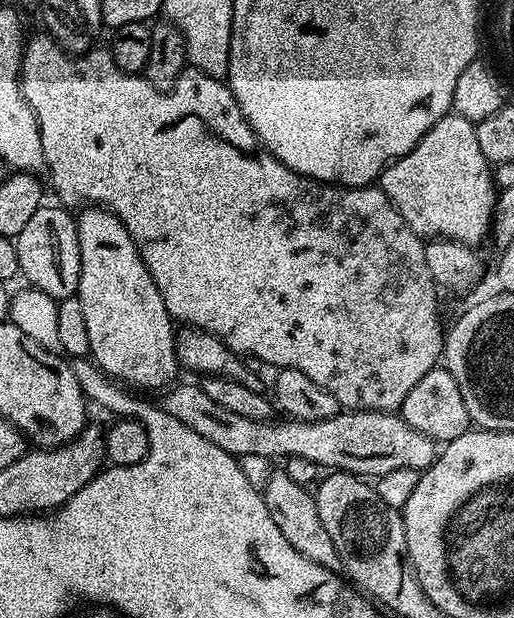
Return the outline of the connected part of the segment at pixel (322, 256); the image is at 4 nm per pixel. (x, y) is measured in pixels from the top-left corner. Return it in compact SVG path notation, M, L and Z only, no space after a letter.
M39 34L39 35L40 35L40 36L36 36L36 37L34 37L34 38L33 38L33 40L32 40L32 37L31 37L31 39L29 39L29 40L28 40L28 41L27 41L27 43L25 43L25 46L24 46L24 58L23 58L23 60L21 60L21 61L20 61L20 92L21 92L21 93L22 93L22 95L23 95L23 96L24 96L24 101L25 101L25 102L27 102L27 103L28 103L28 105L29 105L29 106L30 106L30 110L31 110L31 111L32 111L32 113L33 113L33 114L34 114L34 118L35 118L35 119L36 119L36 121L37 121L37 122L38 122L38 126L39 126L39 127L40 127L40 137L41 137L41 138L42 138L42 154L43 154L43 155L44 155L44 167L45 167L45 169L46 169L46 177L47 177L47 176L48 176L48 180L49 180L49 181L48 181L48 180L47 180L47 183L48 183L48 184L49 184L49 185L50 185L50 188L51 188L51 184L50 184L50 183L52 183L52 188L53 188L53 190L54 190L54 191L56 191L56 196L57 196L57 198L58 198L58 199L60 199L60 200L57 200L57 201L59 201L59 203L60 203L60 204L61 204L61 205L64 205L64 206L73 206L73 205L72 205L72 204L76 204L76 203L78 203L78 202L79 202L79 200L88 200L88 201L84 201L84 202L87 202L87 203L88 203L88 204L89 204L89 205L92 205L92 206L99 206L99 207L102 207L102 208L106 208L106 209L108 209L108 211L109 211L109 212L112 212L112 213L113 213L113 214L114 214L114 215L116 215L116 216L117 216L117 218L119 218L119 220L120 220L120 221L121 221L121 222L122 222L122 226L126 226L126 230L127 230L127 231L128 231L128 233L129 233L129 234L130 234L130 238L134 238L134 242L135 242L135 243L136 243L136 249L137 249L137 250L139 250L139 251L140 251L140 257L141 257L141 258L142 258L142 262L143 262L143 263L144 263L144 265L145 265L145 266L146 266L146 270L150 270L150 278L154 278L154 286L158 286L158 294L162 294L162 302L163 302L163 303L164 303L164 305L165 305L165 306L166 306L166 310L167 310L167 311L168 311L168 312L169 312L169 314L170 314L170 315L171 315L171 316L172 316L172 319L173 319L173 321L176 321L176 322L179 322L179 323L180 323L180 324L181 324L181 325L184 325L184 326L191 326L191 327L193 327L193 328L202 328L202 329L205 329L205 330L207 330L207 331L209 331L209 332L213 332L213 334L215 334L215 335L216 335L216 336L217 336L217 337L218 337L218 339L220 339L220 340L221 340L221 342L222 342L222 343L223 343L223 344L225 344L225 345L226 345L226 346L227 346L227 348L228 348L228 349L229 349L229 350L231 350L231 352L235 352L235 353L237 353L237 354L245 354L245 353L244 353L244 352L249 352L249 354L250 354L250 355L252 355L252 356L257 356L257 358L258 358L258 359L260 359L260 360L261 360L261 362L262 362L262 363L264 363L264 364L273 364L273 366L274 366L274 367L273 367L273 369L276 369L276 370L279 370L279 369L281 369L281 368L293 368L293 369L294 369L294 370L302 370L302 374L306 374L306 378L310 378L310 379L312 379L312 381L314 381L314 382L318 382L318 386L322 386L322 390L330 390L330 394L334 394L334 398L338 398L338 402L339 402L339 403L340 403L340 406L341 406L341 409L344 409L344 410L363 410L363 411L365 411L365 412L391 412L391 413L395 413L395 412L396 412L396 411L397 411L397 410L398 410L398 409L400 409L400 407L401 407L401 406L402 406L402 402L403 402L403 401L404 401L404 399L405 399L405 398L406 398L406 394L410 394L410 390L411 390L411 388L412 388L412 387L414 387L414 386L415 386L415 384L417 384L417 382L418 382L418 381L419 381L419 380L420 380L420 379L422 379L422 377L423 377L423 376L425 376L425 375L426 375L426 373L427 373L427 372L429 372L429 370L430 370L430 369L431 369L431 368L435 368L435 367L437 367L437 365L439 365L439 364L440 364L440 363L441 363L441 360L442 360L442 353L443 353L443 350L444 350L444 337L445 337L445 335L446 335L446 328L445 328L445 325L443 325L443 326L442 326L442 325L440 325L440 304L439 304L439 302L438 302L438 301L436 301L436 295L438 295L438 289L437 289L437 287L436 287L436 283L434 283L434 281L433 281L433 280L432 280L432 279L431 279L431 278L430 278L430 270L426 270L426 254L425 254L425 253L424 253L424 245L425 245L425 241L424 241L424 240L423 240L423 239L421 239L421 237L419 237L419 236L416 236L416 235L415 235L415 234L414 234L414 233L412 233L412 231L411 231L411 230L410 230L410 226L406 226L406 222L405 222L405 221L404 221L404 219L403 219L403 218L402 218L402 214L398 214L398 210L397 210L397 209L396 209L396 208L395 208L395 206L393 206L393 204L392 204L392 203L391 203L391 202L390 202L390 198L386 198L386 194L385 194L385 193L384 193L384 192L383 192L383 191L382 191L382 190L381 190L381 188L380 188L380 187L378 187L378 186L369 186L369 187L366 187L366 188L341 188L341 187L339 187L339 186L337 186L337 185L334 185L334 184L326 184L326 183L323 183L323 182L321 182L321 181L318 181L318 180L312 180L312 179L310 179L310 178L309 178L309 177L308 177L308 176L303 176L303 175L302 175L302 174L298 174L298 173L297 173L297 172L295 172L295 171L294 171L294 170L290 170L290 169L289 169L289 168L288 168L288 167L287 167L287 166L285 166L285 165L284 165L284 163L282 163L282 161L281 161L281 160L279 160L279 159L278 159L278 158L274 158L274 157L273 157L273 156L272 156L272 155L271 155L271 154L269 154L269 153L268 153L268 151L267 151L267 150L265 150L265 149L264 149L264 148L263 148L263 147L260 147L260 146L258 146L258 141L257 141L257 139L256 139L256 132L255 132L255 130L254 130L254 129L252 129L252 128L251 128L251 126L249 126L249 125L248 125L248 123L247 123L247 122L246 122L246 118L245 118L245 117L244 117L244 115L243 115L243 114L242 114L242 110L241 110L241 109L240 109L240 107L239 107L239 106L238 106L238 102L237 102L237 101L236 101L236 99L235 99L235 98L234 98L234 94L233 94L233 93L232 93L232 92L231 92L231 91L230 91L230 90L229 90L229 89L228 89L228 86L227 86L227 83L225 83L225 81L224 81L224 80L215 80L215 79L214 79L214 78L210 78L210 77L209 77L209 76L207 76L207 74L206 74L206 73L205 73L205 72L200 72L200 71L198 71L198 70L197 70L197 68L194 68L194 67L191 67L191 66L189 66L189 67L187 67L187 68L185 68L185 69L184 69L184 72L183 72L183 73L182 73L182 74L181 74L181 75L180 75L180 77L179 77L179 78L178 78L178 82L174 82L174 86L173 86L173 87L172 87L172 88L167 88L167 90L165 90L165 91L164 91L164 92L159 92L159 91L158 91L158 89L156 89L156 88L155 88L155 87L154 87L154 86L150 86L150 85L149 85L149 84L148 84L148 81L147 81L147 80L145 80L145 79L144 79L144 77L143 77L143 75L140 75L140 74L133 74L133 73L131 73L131 72L123 72L123 70L122 70L122 69L120 69L120 68L117 68L117 66L116 66L116 63L115 63L115 62L114 62L114 58L113 58L113 57L112 57L112 54L111 54L111 51L109 51L109 49L108 49L108 48L107 48L107 47L104 47L104 48L100 48L100 46L96 46L96 47L93 47L93 49L92 49L92 51L90 51L90 52L85 52L85 53L84 53L84 55L83 55L83 56L74 56L74 55L71 55L71 54L69 54L69 53L67 53L67 52L65 52L65 51L64 51L64 49L63 49L63 48L60 48L60 47L59 47L59 46L58 46L58 45L57 45L57 44L56 44L56 42L55 42L55 40L53 40L53 39L52 39L52 37L51 37L51 36L49 36L49 35L47 35L47 34Z

